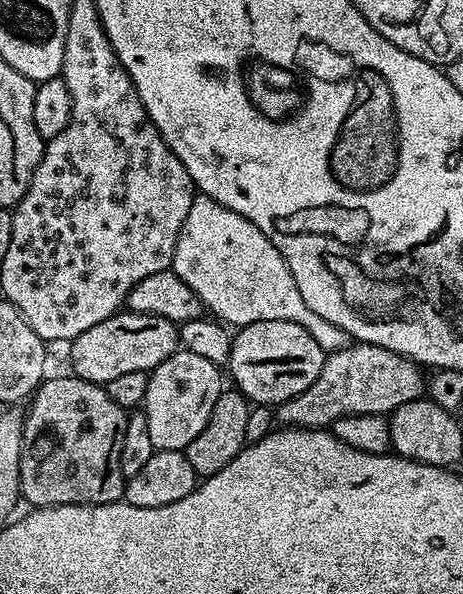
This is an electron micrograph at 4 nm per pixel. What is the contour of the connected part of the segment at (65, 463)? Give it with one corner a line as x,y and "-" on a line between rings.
73,373
65,374
39,383
32,396
34,407
24,411
20,453
21,498
25,502
27,499
31,508
60,505
91,507
119,502
126,493
127,476
120,469
120,445
126,432
127,408
116,405
103,384
89,383

